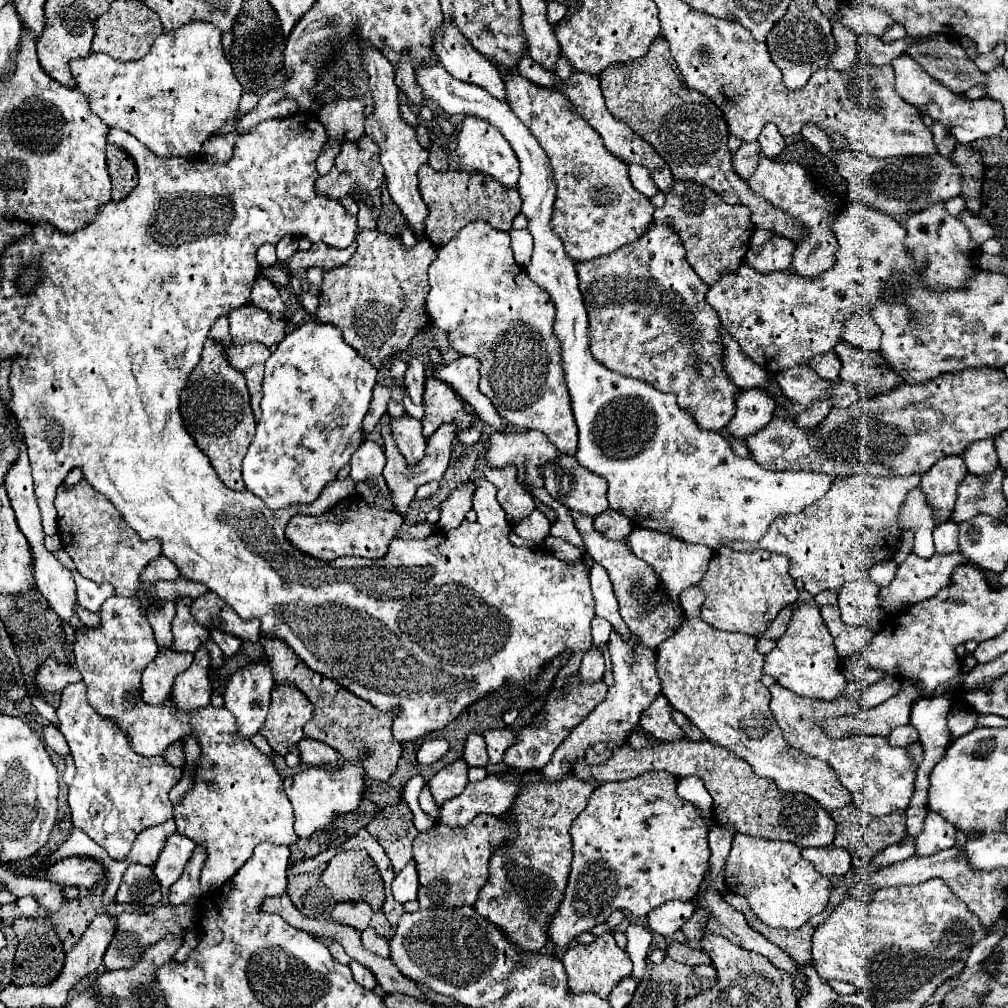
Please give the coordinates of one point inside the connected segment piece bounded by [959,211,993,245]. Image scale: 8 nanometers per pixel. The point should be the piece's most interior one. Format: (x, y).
(980, 230)

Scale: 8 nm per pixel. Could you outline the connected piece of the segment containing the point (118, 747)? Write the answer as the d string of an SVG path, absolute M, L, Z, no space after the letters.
M69 683L63 689L57 717L77 767L77 775L69 785L71 821L101 845L111 859L123 861L141 831L173 817L173 805L167 795L181 779L181 769L171 767L163 757L135 755L131 739L127 739L119 723L103 719L87 703L83 683Z

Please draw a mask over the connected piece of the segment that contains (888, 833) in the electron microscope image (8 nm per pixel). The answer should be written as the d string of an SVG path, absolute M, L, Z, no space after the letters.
M849 803L847 807L843 809L837 809L837 811L831 811L831 817L833 821L837 823L837 835L835 835L835 841L833 845L835 847L843 847L851 853L851 859L853 859L853 867L865 867L869 865L877 853L881 853L883 849L887 849L889 845L893 843L899 843L905 839L905 819L903 819L903 811L895 811L887 817L871 817L867 815L865 811L859 811L853 803Z

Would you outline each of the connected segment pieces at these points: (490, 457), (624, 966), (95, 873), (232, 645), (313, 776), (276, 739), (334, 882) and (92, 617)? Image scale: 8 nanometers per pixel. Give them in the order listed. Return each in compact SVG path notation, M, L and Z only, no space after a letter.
M529 429L529 431L505 431L505 433L493 433L489 437L489 447L485 453L485 463L499 469L499 467L509 467L515 465L517 467L517 481L527 489L539 489L545 487L545 479L541 475L543 467L553 463L557 459L557 449L551 445L551 441L547 439L547 435L543 435L541 431Z
M611 931L603 933L601 937L597 937L591 945L573 945L573 947L569 947L561 959L563 959L567 975L569 975L571 991L575 991L575 993L593 991L603 999L607 999L607 995L611 993L611 989L615 987L615 983L619 979L631 975L631 967L633 967L631 957L627 955L625 949L621 949L615 943Z
M91 857L61 859L47 869L45 877L61 887L73 885L73 887L79 887L81 891L87 891L105 879L101 863L97 859L91 859Z
M219 629L211 631L211 639L221 647L221 651L223 651L225 657L233 657L239 651L239 647L241 647L241 641L237 637L227 635L227 633L219 631Z
M345 761L345 765L339 771L325 771L321 767L311 767L307 771L301 771L297 775L291 775L285 779L285 793L293 805L295 813L295 833L299 837L311 837L317 829L323 829L335 815L329 813L347 813L357 809L363 787L365 787L365 771L361 765Z
M275 685L271 705L259 735L273 747L275 755L285 755L289 745L303 739L303 725L313 717L313 705L295 685Z
M345 851L335 855L321 879L335 901L365 901L375 911L383 907L383 881L367 851Z
M75 605L75 615L81 619L83 625L89 625L89 627L97 627L99 625L99 615L83 609L81 605Z

